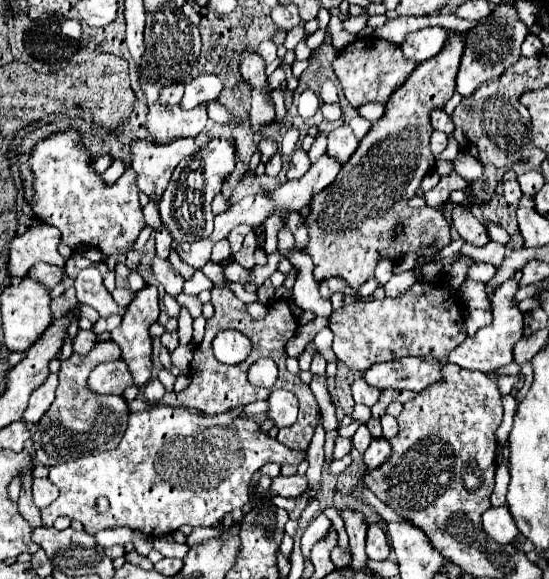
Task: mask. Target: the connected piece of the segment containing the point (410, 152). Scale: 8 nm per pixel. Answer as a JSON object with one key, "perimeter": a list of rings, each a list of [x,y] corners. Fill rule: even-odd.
{"perimeter":[[[439,52],[439,56],[417,64],[415,72],[407,78],[407,84],[403,84],[399,92],[391,94],[391,100],[385,106],[385,116],[373,124],[351,160],[341,168],[337,180],[313,198],[311,212],[305,218],[305,224],[309,226],[309,246],[305,252],[315,262],[313,276],[317,282],[341,276],[351,288],[359,288],[367,278],[373,276],[379,258],[389,256],[391,260],[397,260],[403,252],[411,252],[411,248],[421,248],[421,244],[431,244],[433,240],[443,240],[443,244],[451,242],[449,222],[445,216],[427,216],[427,208],[415,210],[407,206],[407,202],[415,196],[415,190],[421,186],[425,174],[435,166],[435,158],[429,150],[429,138],[433,132],[431,112],[435,108],[443,108],[455,92],[459,60],[441,62],[441,54],[451,56],[453,52]],[[397,224],[403,226],[399,234],[395,232]]]}

